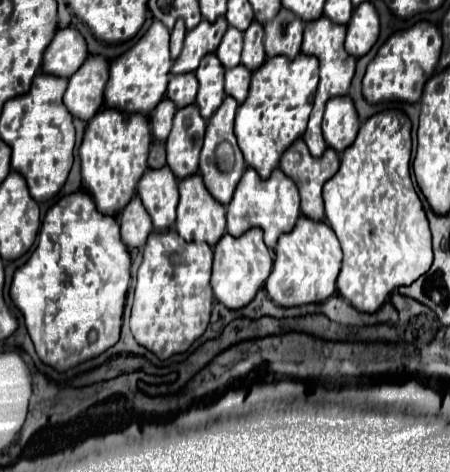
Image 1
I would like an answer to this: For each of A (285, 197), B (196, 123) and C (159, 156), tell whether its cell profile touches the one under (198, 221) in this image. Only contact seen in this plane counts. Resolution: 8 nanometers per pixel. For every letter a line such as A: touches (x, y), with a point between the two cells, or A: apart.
A: touches (226, 218)
B: touches (189, 175)
C: apart

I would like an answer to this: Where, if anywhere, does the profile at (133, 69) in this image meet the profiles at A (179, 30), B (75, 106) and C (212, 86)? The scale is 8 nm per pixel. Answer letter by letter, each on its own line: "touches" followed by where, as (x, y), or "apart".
A: touches (169, 47)
B: touches (106, 84)
C: apart

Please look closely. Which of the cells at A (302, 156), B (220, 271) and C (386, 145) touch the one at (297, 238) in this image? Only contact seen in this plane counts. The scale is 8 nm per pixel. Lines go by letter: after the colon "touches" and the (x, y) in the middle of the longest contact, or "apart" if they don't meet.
A: touches (312, 218)
B: touches (271, 269)
C: touches (341, 250)

